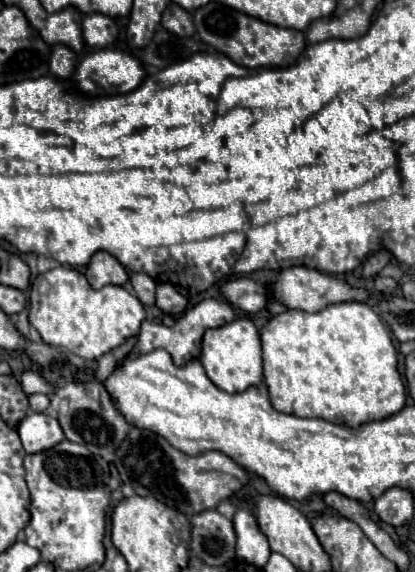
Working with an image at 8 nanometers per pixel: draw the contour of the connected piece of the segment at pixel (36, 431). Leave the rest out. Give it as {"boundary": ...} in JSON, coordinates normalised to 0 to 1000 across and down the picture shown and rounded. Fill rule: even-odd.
{"boundary":[[[72,720],[48,738],[43,759],[48,759],[53,780],[67,794],[101,790],[154,769],[140,734],[116,724],[101,724],[101,720]]]}

